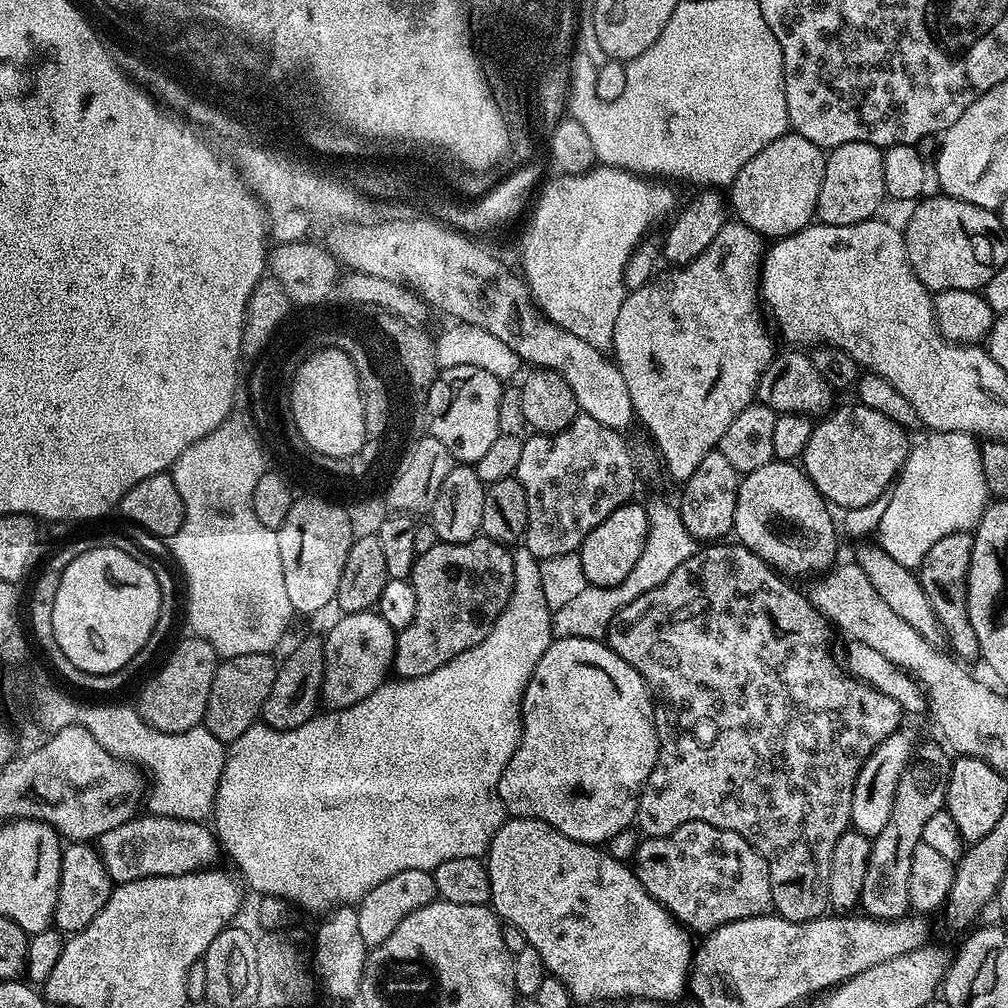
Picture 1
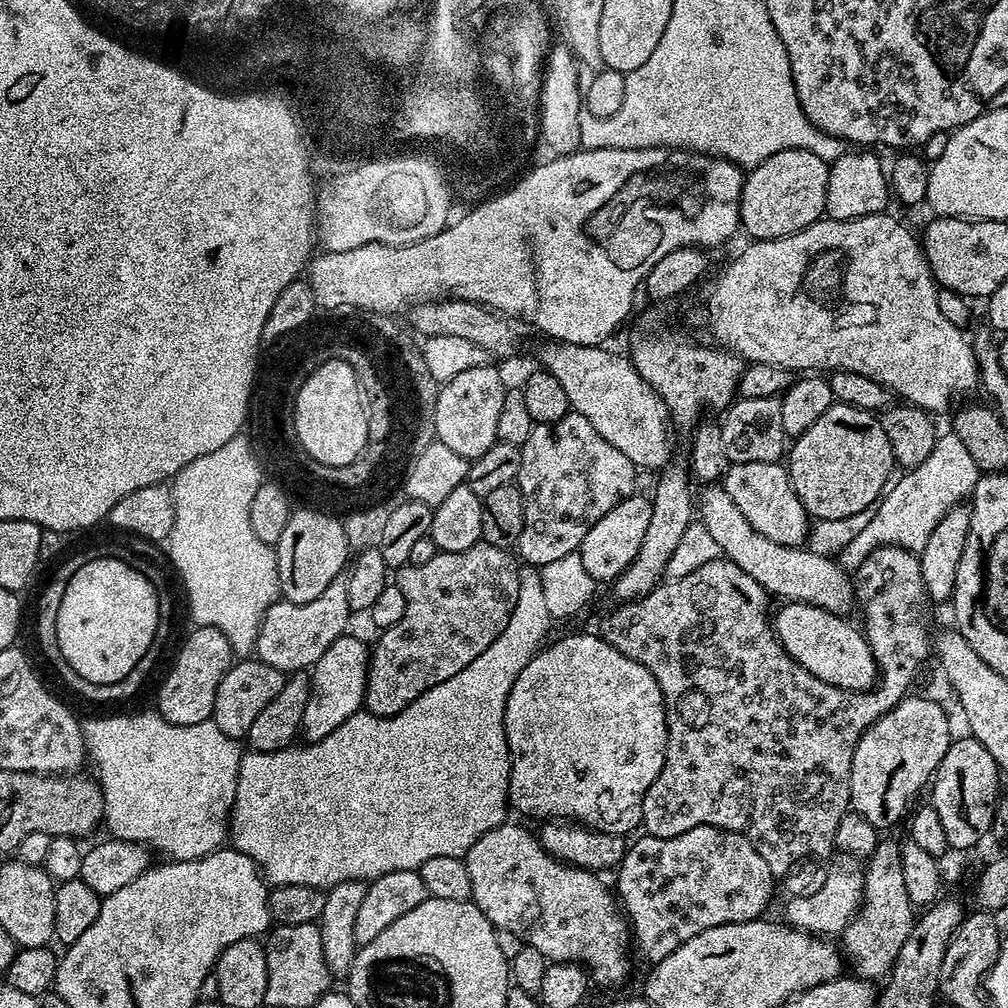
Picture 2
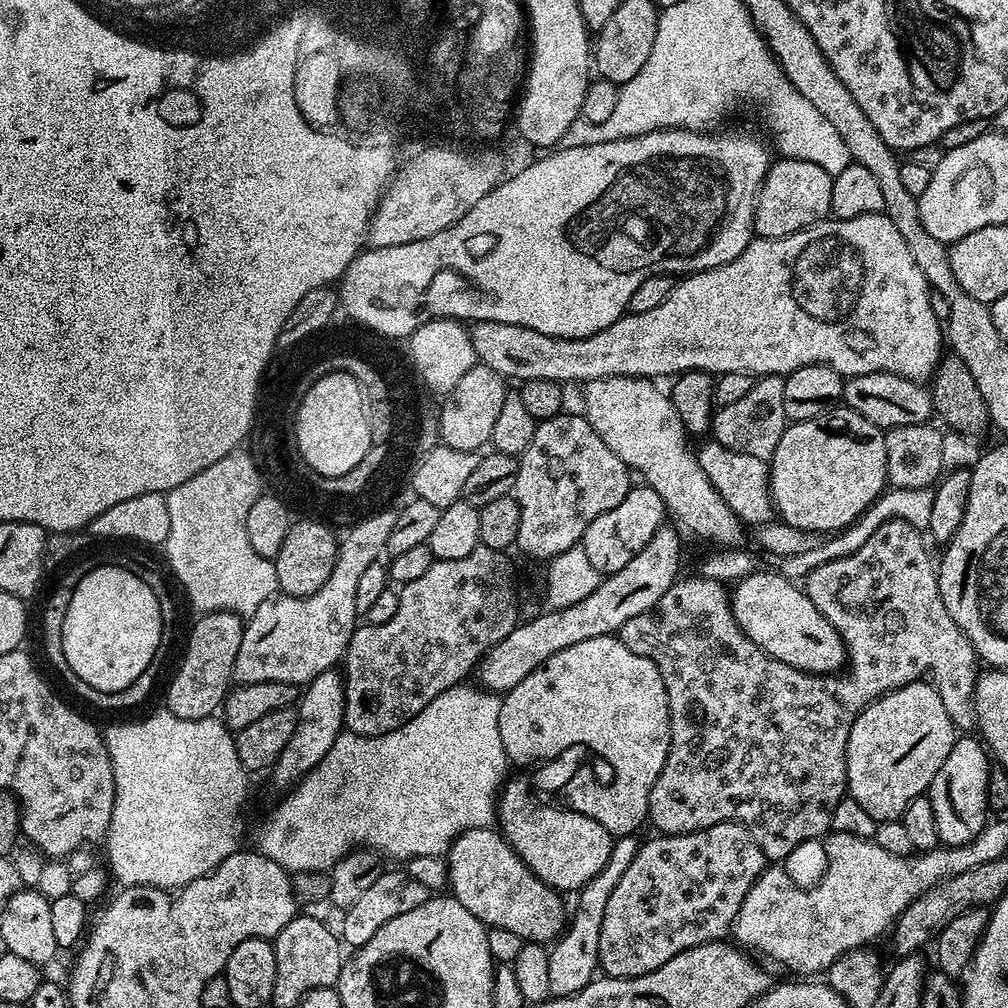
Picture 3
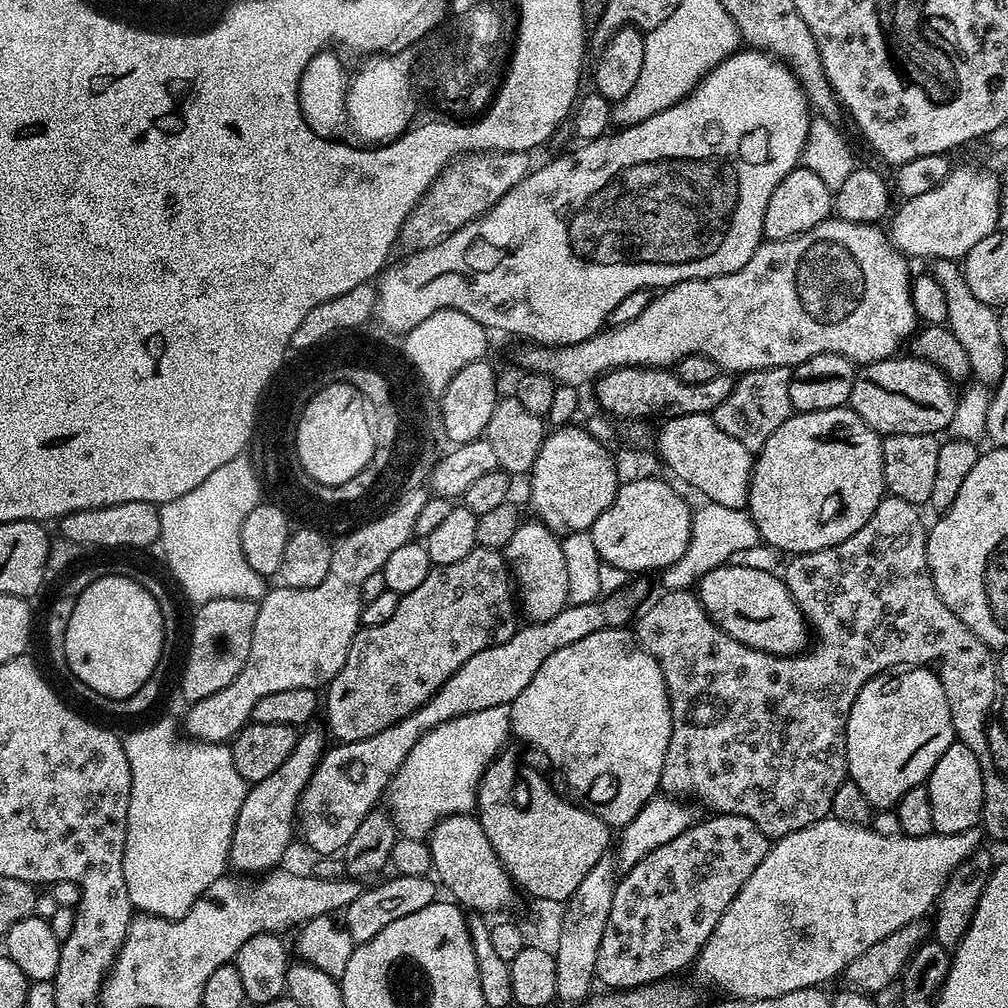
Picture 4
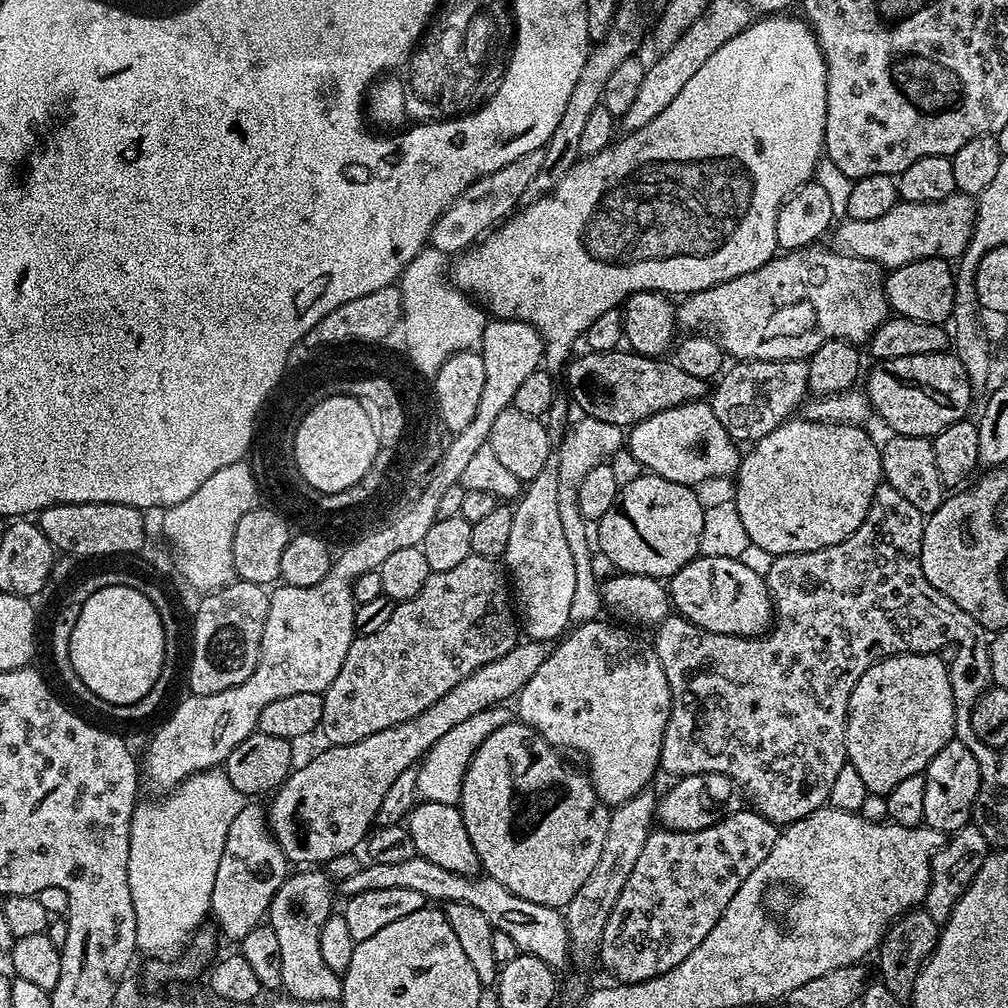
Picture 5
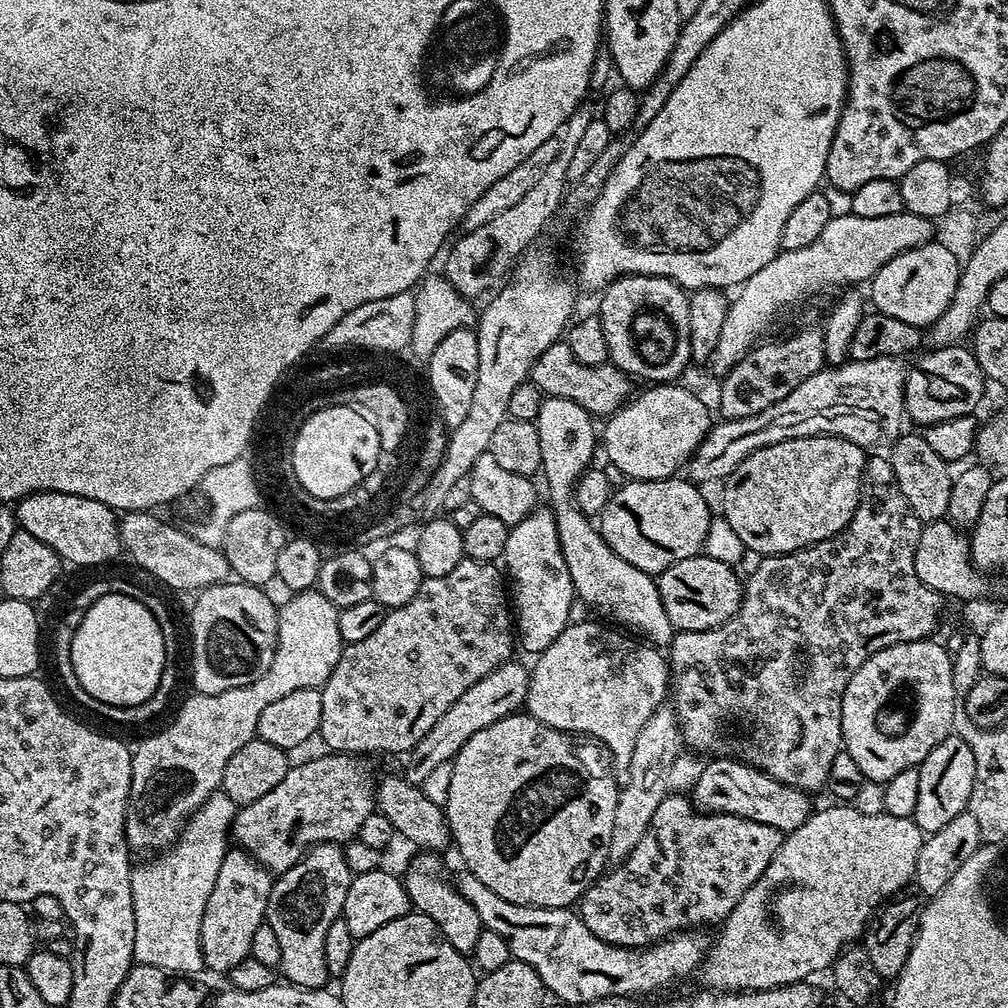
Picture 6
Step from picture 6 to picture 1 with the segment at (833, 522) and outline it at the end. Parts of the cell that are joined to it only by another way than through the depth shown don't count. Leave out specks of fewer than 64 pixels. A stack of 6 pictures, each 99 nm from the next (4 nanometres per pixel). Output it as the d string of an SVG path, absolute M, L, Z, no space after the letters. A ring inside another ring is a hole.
M853 404L829 411L813 427L802 457L804 473L816 491L829 505L837 504L840 510L866 506L891 489L910 451L909 433L905 429L886 418L886 414L878 414L878 410Z

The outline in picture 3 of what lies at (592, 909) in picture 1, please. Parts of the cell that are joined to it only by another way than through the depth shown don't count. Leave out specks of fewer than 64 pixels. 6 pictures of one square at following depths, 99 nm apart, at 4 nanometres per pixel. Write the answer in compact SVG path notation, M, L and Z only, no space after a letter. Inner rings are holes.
M495 827L466 830L448 847L446 859L451 895L462 902L462 906L466 906L466 910L470 910L470 914L474 914L474 918L481 920L485 926L514 930L514 934L518 934L526 942L552 942L563 933L566 912L564 916L561 893L539 880Z

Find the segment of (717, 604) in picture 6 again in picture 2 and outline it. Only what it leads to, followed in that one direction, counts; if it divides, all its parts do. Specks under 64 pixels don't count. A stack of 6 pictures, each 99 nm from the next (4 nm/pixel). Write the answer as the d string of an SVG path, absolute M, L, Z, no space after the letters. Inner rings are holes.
M784 602L776 612L774 633L786 654L815 678L830 686L852 692L867 692L876 687L878 673L875 656L863 631L844 616L822 610L818 606Z

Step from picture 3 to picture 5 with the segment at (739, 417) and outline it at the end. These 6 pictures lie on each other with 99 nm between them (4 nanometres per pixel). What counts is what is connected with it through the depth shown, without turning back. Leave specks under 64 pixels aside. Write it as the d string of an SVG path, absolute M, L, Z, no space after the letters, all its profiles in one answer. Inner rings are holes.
M741 360L733 363L715 381L710 392L710 403L718 422L726 426L726 434L730 434L737 442L755 442L766 438L770 430L782 426L785 420L793 415L792 412L805 403L808 391L808 361L807 360Z

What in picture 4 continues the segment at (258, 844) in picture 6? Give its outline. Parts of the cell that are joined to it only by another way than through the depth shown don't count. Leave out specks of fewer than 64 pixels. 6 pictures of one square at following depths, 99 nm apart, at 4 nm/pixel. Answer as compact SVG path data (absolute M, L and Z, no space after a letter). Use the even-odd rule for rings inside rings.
M647 579L633 580L636 580L633 584L628 584L617 592L601 595L597 600L583 602L581 605L569 603L554 618L525 623L525 628L524 625L517 627L515 634L506 642L495 644L486 650L478 650L474 658L466 658L466 662L462 662L462 666L458 666L458 670L450 674L447 682L417 712L394 722L394 726L386 726L386 730L370 738L362 738L349 744L337 743L332 746L336 748L329 747L318 762L306 790L302 790L300 795L299 839L301 836L316 851L317 857L343 853L350 838L354 838L354 830L362 826L362 818L373 812L379 805L376 804L379 800L381 803L389 782L402 762L406 762L406 754L414 750L414 742L418 742L421 734L455 716L474 714L490 706L511 706L514 698L518 698L518 694L526 690L530 678L538 674L538 666L542 666L542 662L546 662L550 654L562 650L562 646L579 642L586 638L586 634L598 634L598 630L607 628L625 627L629 623L627 620L631 621L641 605L649 599L648 584L644 581Z

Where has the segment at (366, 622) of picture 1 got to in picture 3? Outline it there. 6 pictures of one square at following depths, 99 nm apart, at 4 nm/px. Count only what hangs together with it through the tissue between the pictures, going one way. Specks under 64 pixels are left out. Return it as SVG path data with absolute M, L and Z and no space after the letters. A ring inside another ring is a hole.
M339 671L318 674L303 689L302 695L294 708L296 725L290 742L286 742L286 750L278 754L275 764L270 769L272 784L280 790L291 789L303 776L322 762L326 754L330 754L330 746L345 731L344 726L344 677Z

